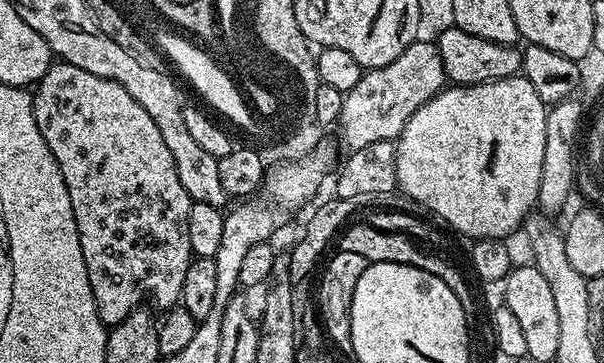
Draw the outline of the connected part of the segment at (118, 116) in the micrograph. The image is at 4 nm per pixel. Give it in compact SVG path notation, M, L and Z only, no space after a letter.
M67 61L51 64L49 71L37 81L32 96L36 127L40 127L40 135L44 135L44 143L48 143L48 151L52 151L60 167L64 187L68 187L68 199L72 199L72 215L76 219L76 231L80 235L80 251L84 251L84 263L88 267L88 283L92 287L96 311L100 315L102 324L107 327L119 325L132 310L150 301L155 301L150 303L162 311L174 308L182 300L184 274L188 272L192 260L188 243L188 211L192 202L188 191L184 191L184 183L180 183L180 175L176 175L176 159L172 159L172 151L168 151L168 147L164 144L160 127L156 127L152 115L148 115L148 111L144 111L144 107L140 107L140 103L136 103L136 99L132 99L132 95L128 95L124 87L120 87L120 83L112 79L100 79L100 75L92 75L92 71L84 71L84 67L76 67Z

